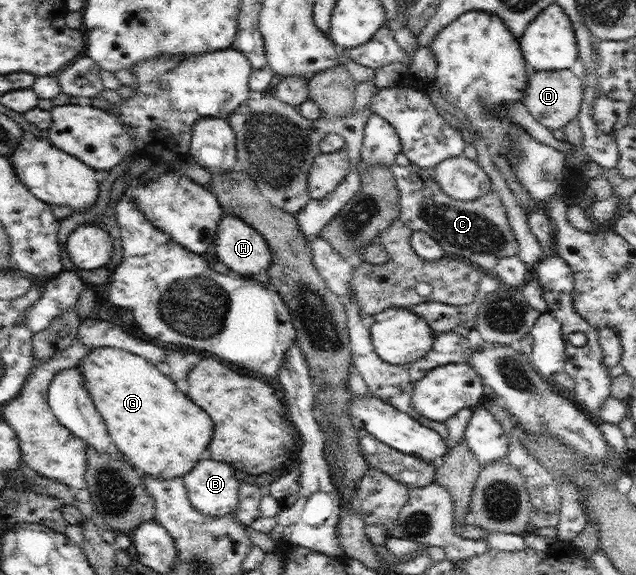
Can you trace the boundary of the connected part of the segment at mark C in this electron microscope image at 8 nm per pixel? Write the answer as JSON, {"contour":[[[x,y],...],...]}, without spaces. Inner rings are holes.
{"contour":[[[396,162],[390,167],[399,193],[401,213],[399,219],[412,231],[423,231],[431,235],[443,248],[445,255],[467,260],[472,265],[479,267],[484,273],[491,273],[503,257],[517,256],[519,258],[519,243],[511,231],[507,209],[501,203],[497,193],[487,192],[475,200],[463,201],[445,194],[436,182],[433,168],[422,168],[415,164],[405,167]]]}

